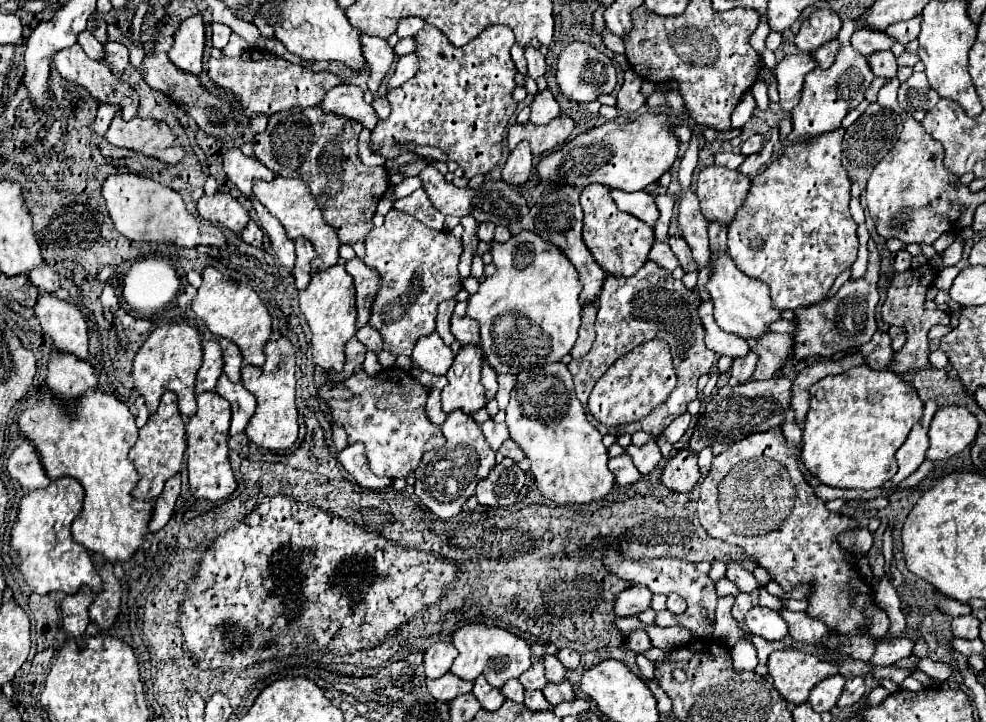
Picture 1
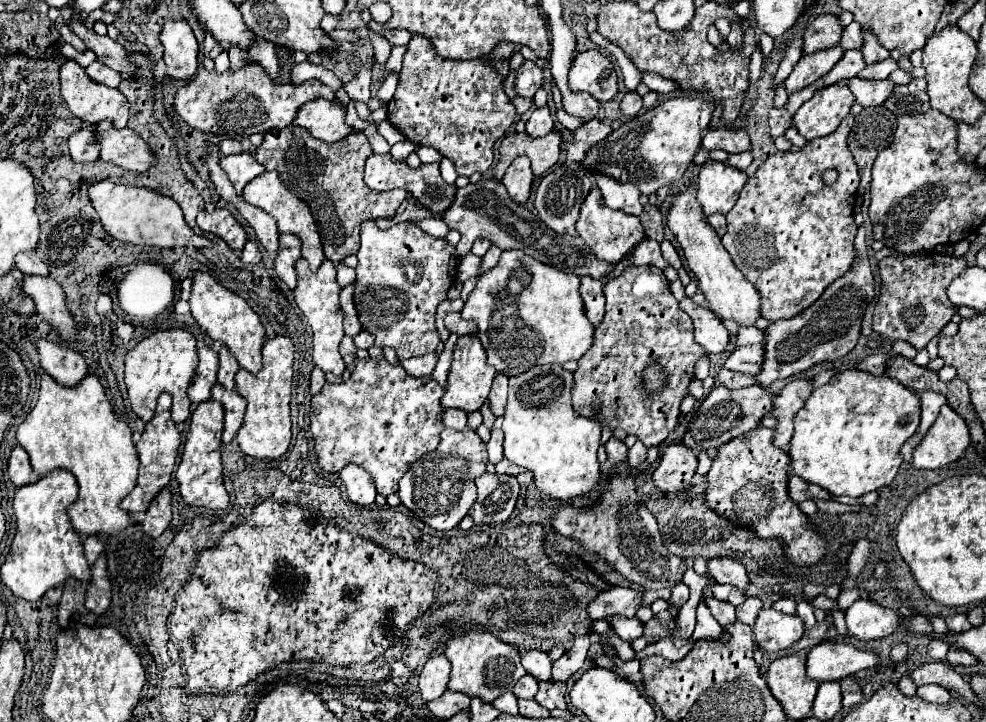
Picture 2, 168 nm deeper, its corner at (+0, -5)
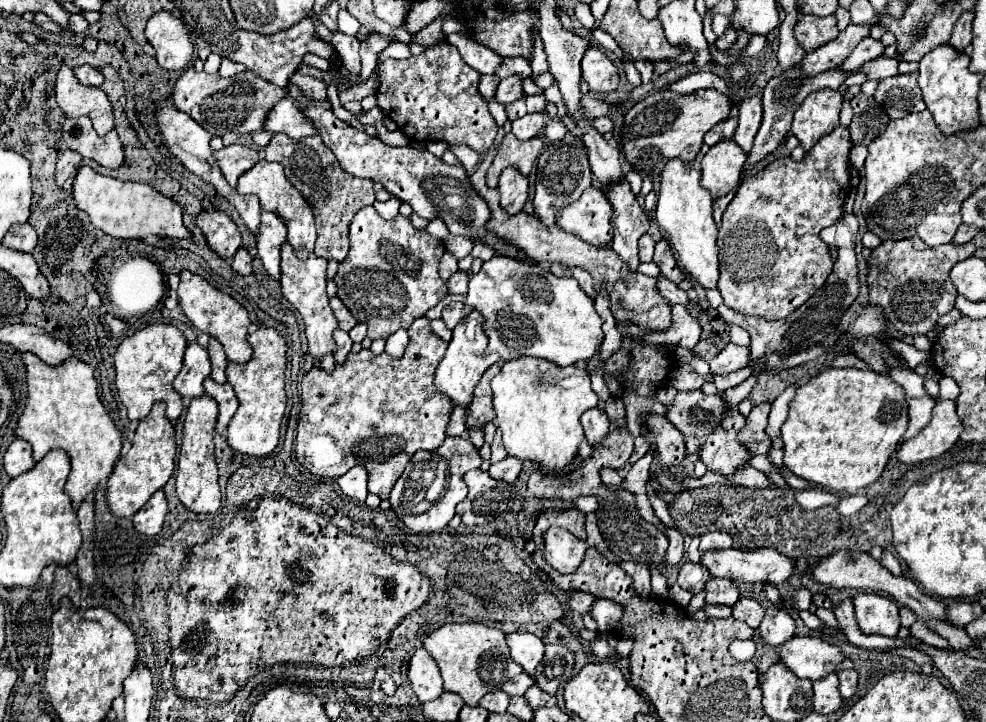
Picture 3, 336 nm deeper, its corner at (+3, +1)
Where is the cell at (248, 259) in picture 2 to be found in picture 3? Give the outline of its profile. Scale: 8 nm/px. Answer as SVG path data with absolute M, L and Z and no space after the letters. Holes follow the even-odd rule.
M240 248L232 258L232 270L240 276L248 276L252 272L252 256L244 248Z

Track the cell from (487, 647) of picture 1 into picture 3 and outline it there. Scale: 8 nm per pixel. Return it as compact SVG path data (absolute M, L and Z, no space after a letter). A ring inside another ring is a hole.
M444 624L424 640L424 650L440 666L444 690L462 696L466 706L476 706L486 692L500 690L506 680L522 672L522 666L510 658L504 632L486 624Z

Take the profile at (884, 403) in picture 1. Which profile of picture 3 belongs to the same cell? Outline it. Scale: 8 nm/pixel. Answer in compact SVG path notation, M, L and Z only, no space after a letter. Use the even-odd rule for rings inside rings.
M828 368L796 388L796 396L790 402L790 412L780 434L784 442L784 464L796 476L820 484L826 490L854 494L880 478L890 454L902 442L906 426L908 408L904 390L890 376L872 370Z

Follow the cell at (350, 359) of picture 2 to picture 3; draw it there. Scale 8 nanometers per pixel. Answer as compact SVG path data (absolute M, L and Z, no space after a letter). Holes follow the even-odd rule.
M336 328L336 330L334 330L334 340L336 340L334 360L336 360L338 364L344 364L344 360L346 360L346 356L348 356L348 352L352 350L352 340L350 340L350 336L348 336L344 330L340 330L340 328Z

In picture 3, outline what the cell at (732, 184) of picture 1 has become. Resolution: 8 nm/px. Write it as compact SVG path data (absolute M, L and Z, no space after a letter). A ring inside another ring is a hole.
M722 140L706 152L702 160L702 186L710 190L712 198L726 196L738 184L746 158L748 154L734 140Z

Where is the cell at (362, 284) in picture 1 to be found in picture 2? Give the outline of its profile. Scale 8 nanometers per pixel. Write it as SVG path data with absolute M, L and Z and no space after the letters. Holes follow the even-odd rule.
M349 284L341 290L341 310L345 316L345 334L347 336L357 336L361 332L361 322L357 320L357 310L353 304L353 292L355 292L355 284Z

